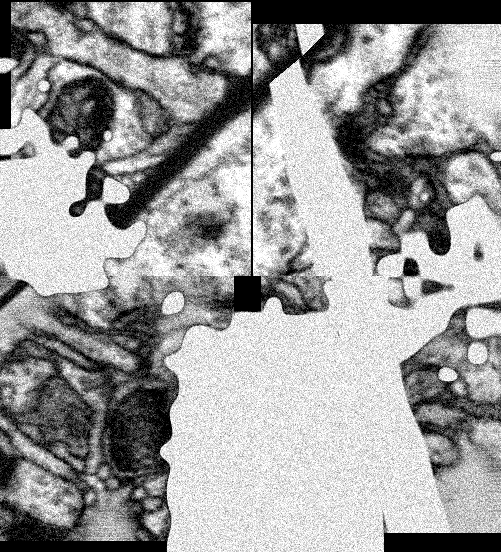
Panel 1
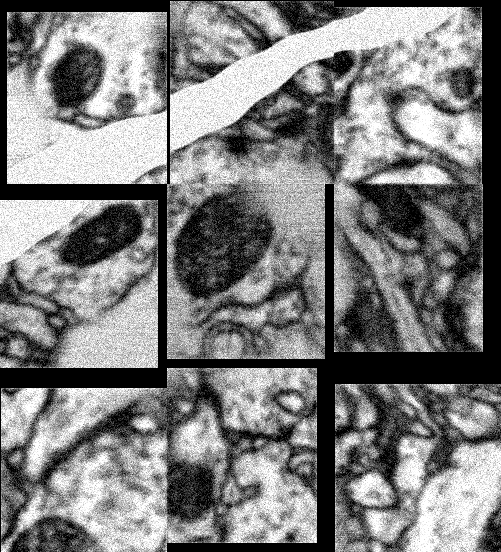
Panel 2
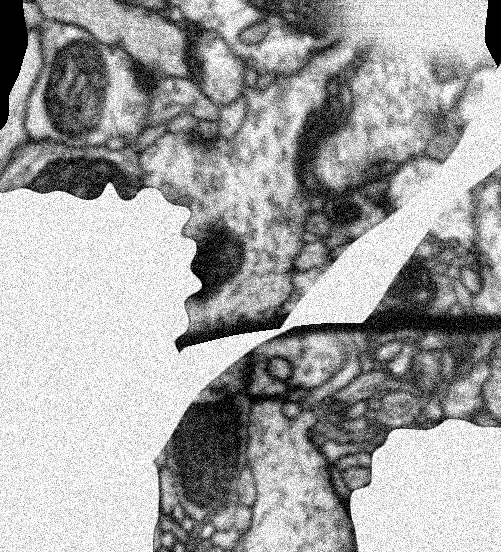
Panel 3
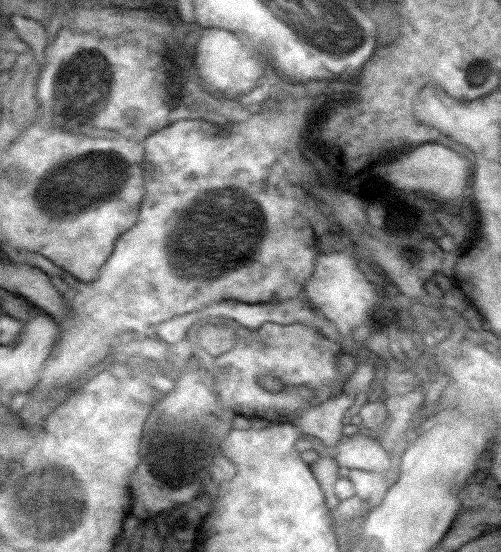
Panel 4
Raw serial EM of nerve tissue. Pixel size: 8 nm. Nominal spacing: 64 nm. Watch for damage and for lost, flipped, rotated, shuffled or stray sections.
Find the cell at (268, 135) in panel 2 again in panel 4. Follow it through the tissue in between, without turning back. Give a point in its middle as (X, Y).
(234, 112)

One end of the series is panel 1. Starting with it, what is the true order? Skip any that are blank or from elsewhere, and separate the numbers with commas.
1, 3, 4, 2

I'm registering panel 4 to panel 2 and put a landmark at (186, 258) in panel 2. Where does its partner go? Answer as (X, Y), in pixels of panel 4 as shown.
(174, 242)

